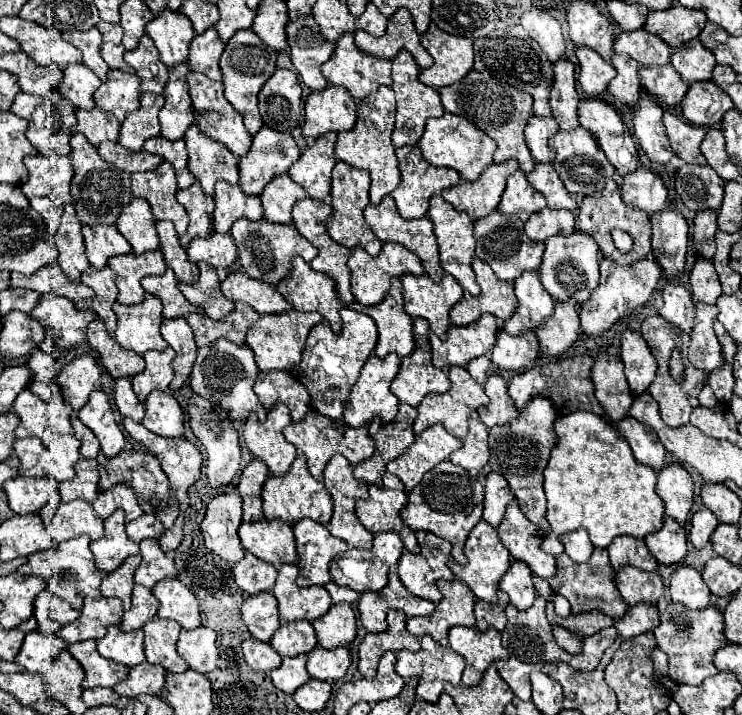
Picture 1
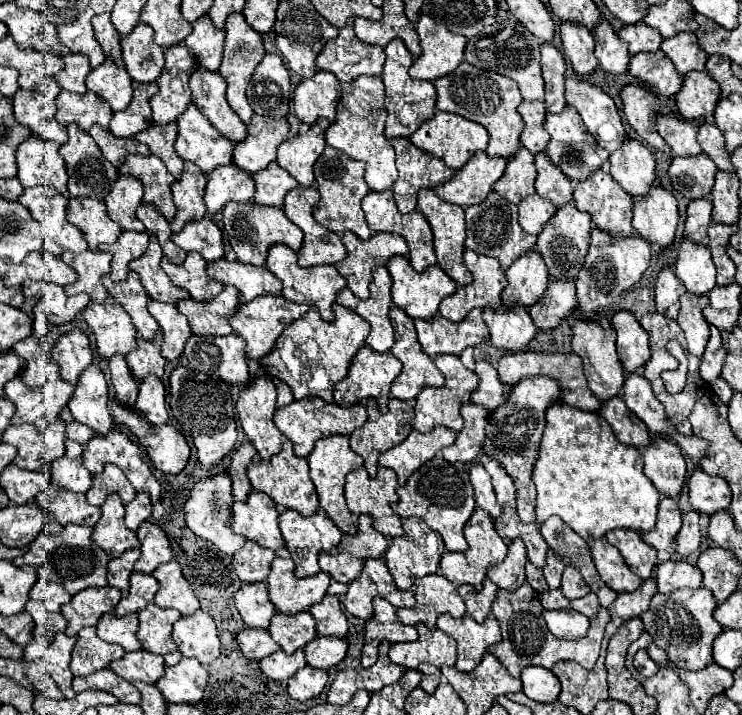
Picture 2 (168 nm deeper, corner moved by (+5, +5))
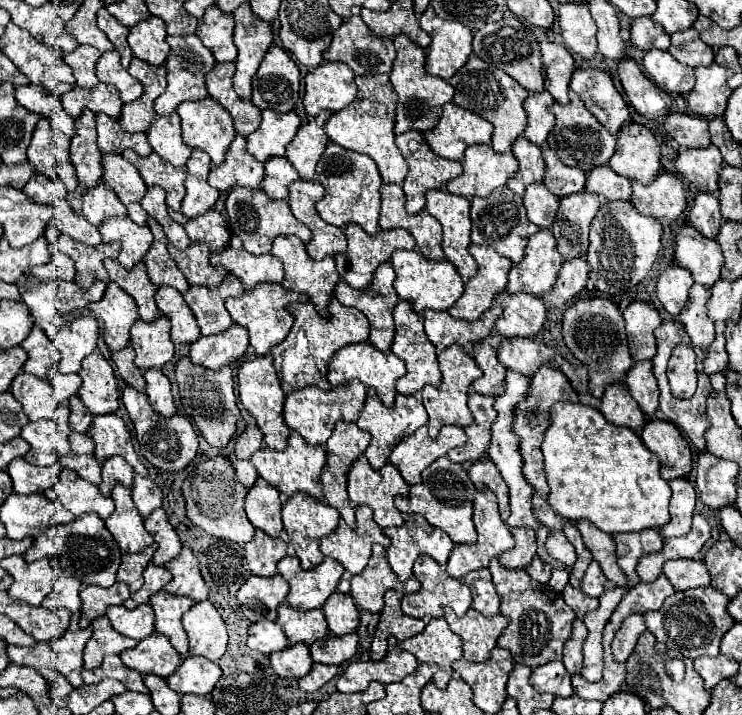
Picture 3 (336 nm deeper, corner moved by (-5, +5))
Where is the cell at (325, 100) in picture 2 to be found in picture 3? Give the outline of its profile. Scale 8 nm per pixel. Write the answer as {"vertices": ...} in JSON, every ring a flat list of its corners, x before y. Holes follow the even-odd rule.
{"vertices":[[322,62,304,78,304,108,310,116,322,110,338,112,356,98,354,72,340,62]]}

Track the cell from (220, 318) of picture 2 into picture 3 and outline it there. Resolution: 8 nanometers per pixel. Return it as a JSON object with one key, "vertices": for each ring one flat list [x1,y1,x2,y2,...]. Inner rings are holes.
{"vertices":[[190,286,182,296,194,312,204,336,218,334,232,326,232,318,224,310,224,298,216,290,206,286]]}

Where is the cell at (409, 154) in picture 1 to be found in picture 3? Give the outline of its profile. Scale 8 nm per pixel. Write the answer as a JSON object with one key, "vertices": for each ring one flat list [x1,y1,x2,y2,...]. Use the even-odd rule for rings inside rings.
{"vertices":[[416,130,396,136,396,146,400,148,402,156,410,164,410,172,408,172,408,176,404,180,404,186,402,186,404,188,404,194,406,194,406,210,410,214,416,214,416,212,420,212,424,208,424,204,426,204,426,198,424,198,426,190,430,190,430,188,442,188,442,186,446,186,446,182,450,178,456,178,456,176,462,174,462,164,460,162,446,160,446,158,438,158,430,150,430,146,424,140,424,136,420,132,416,132]]}

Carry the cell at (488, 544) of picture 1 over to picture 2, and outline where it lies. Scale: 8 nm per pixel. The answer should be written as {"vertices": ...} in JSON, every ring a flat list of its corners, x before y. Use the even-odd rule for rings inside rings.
{"vertices":[[476,508,474,514,470,516,470,520,466,522,464,536,466,536,466,542,468,542,470,548,466,552,444,552,442,554,442,560,440,560,440,570,456,586,470,584,476,590,480,590,482,580,486,578,488,568,494,566,494,564,498,564,498,562,502,562,506,558,506,542,494,530,492,518,484,510,480,510,480,508]]}

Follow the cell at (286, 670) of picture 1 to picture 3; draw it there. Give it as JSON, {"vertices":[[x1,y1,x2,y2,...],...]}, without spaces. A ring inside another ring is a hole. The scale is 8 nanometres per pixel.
{"vertices":[[302,642,294,644,294,646,288,646,282,652,274,652,268,658,270,658,270,664,272,664,274,672,278,676,286,676,286,678,302,678,312,668,310,650]]}

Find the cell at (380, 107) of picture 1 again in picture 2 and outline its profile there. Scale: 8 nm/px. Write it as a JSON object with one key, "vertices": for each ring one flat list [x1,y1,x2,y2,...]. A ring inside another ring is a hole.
{"vertices":[[358,76,350,84,342,84,342,96,338,104,336,122,330,124,326,130,326,142,348,154,352,160,366,162,366,184,372,192,388,190,396,178,396,162,394,162,394,150,384,136,384,122,388,118,388,112,384,108,384,82,380,76]]}

